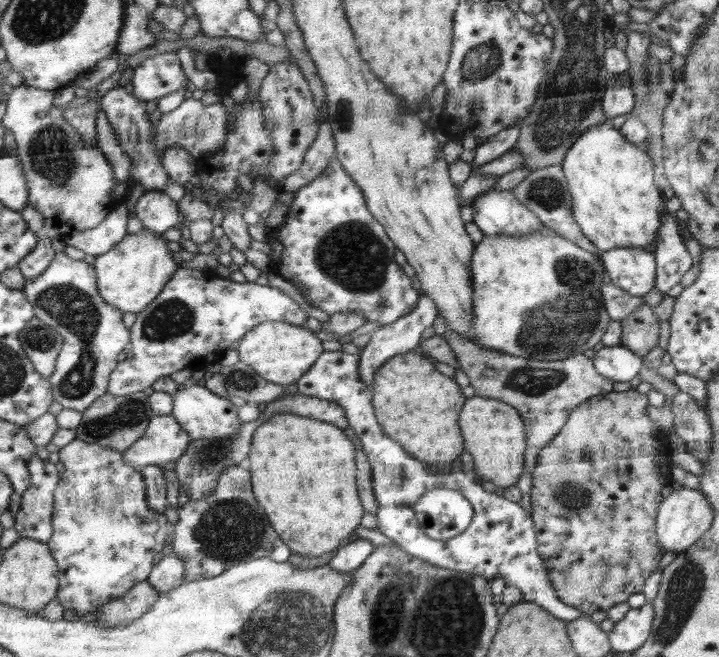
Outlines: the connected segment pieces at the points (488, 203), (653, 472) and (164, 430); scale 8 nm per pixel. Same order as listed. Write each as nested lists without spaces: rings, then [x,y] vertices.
[[[492,188],[472,202],[473,223],[485,235],[508,234],[528,237],[545,226],[534,211],[519,201],[511,190]]]
[[[628,390],[623,392],[612,391],[608,394],[582,401],[570,411],[568,420],[562,426],[560,432],[540,450],[538,460],[532,471],[533,486],[531,490],[531,507],[534,528],[536,528],[536,542],[538,543],[538,555],[544,562],[544,568],[548,570],[550,583],[556,589],[556,595],[565,603],[578,607],[582,614],[590,616],[596,610],[607,611],[614,604],[627,602],[632,594],[643,591],[644,582],[658,568],[662,556],[666,550],[660,546],[655,521],[658,517],[659,505],[662,504],[662,490],[670,486],[670,466],[668,466],[668,452],[666,452],[666,440],[660,440],[660,426],[644,414],[648,406],[646,394]]]
[[[171,414],[154,415],[142,438],[132,442],[132,446],[122,453],[123,460],[138,471],[148,465],[163,466],[182,457],[191,439]]]

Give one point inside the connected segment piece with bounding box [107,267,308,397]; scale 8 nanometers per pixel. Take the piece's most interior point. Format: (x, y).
(199, 316)

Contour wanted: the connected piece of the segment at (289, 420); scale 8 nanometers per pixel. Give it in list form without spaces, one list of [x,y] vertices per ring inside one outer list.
[[[274,414],[272,422],[262,422],[260,430],[256,430],[256,446],[252,446],[248,454],[250,470],[252,470],[252,486],[256,486],[255,498],[260,498],[260,506],[268,510],[268,518],[272,518],[272,526],[292,552],[304,556],[322,556],[336,552],[342,542],[360,526],[362,504],[356,492],[356,466],[354,466],[354,444],[350,437],[346,438],[340,427],[314,420],[302,418],[298,414]]]

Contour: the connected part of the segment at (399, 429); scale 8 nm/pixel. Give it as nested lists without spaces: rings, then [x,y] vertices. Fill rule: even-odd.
[[[408,351],[380,366],[373,377],[373,389],[376,390],[375,414],[380,414],[380,424],[384,424],[384,430],[388,430],[396,442],[408,446],[408,453],[432,463],[436,469],[454,465],[452,460],[460,456],[464,444],[458,414],[466,398],[452,378],[440,374],[434,364],[420,354]]]

